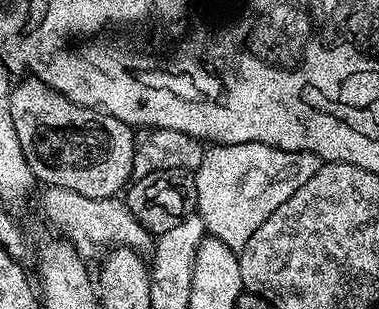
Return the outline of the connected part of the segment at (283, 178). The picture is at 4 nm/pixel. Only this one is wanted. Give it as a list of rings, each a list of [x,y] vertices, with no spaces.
[[[233,143],[210,147],[203,156],[199,167],[194,171],[196,178],[196,211],[204,222],[206,229],[214,237],[218,237],[235,250],[244,247],[251,234],[255,232],[270,217],[279,210],[307,178],[311,178],[323,161],[314,152],[288,152],[267,146],[266,143]]]

